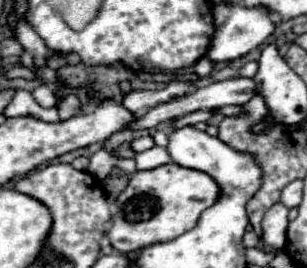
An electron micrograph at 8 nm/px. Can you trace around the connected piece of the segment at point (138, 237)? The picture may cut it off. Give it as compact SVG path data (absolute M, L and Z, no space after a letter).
M170 162L152 170L134 172L128 186L114 202L116 210L112 216L112 228L108 230L108 238L118 252L132 252L156 242L174 240L176 236L192 230L200 214L208 206L212 206L216 198L216 182L200 170L184 168Z

